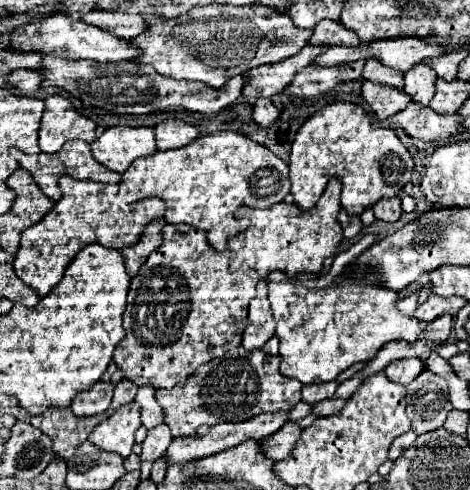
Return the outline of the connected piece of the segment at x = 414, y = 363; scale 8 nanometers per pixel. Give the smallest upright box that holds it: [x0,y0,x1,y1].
[385,358,423,384]

